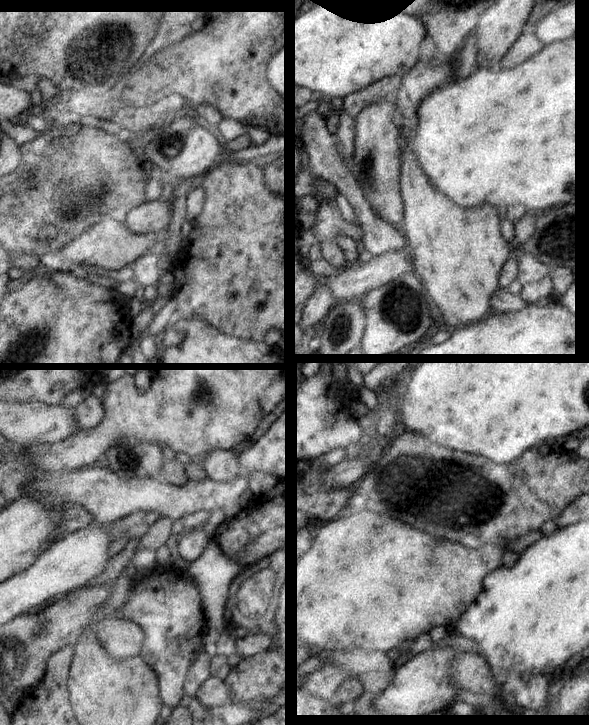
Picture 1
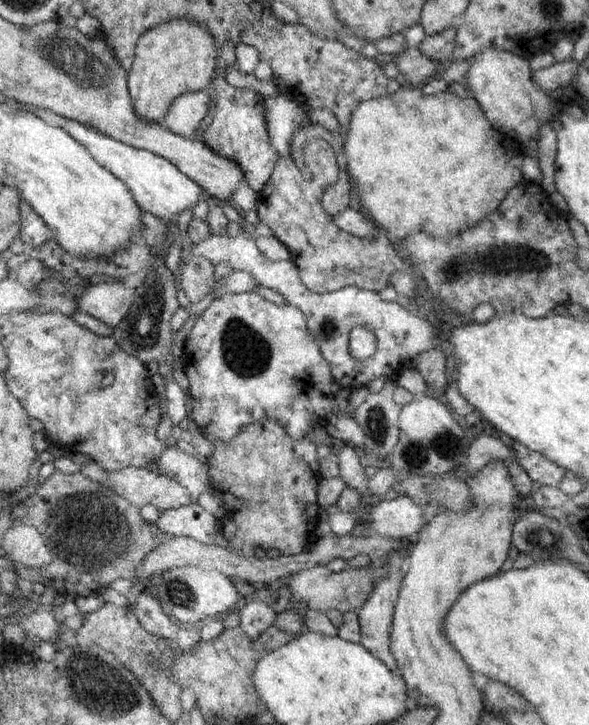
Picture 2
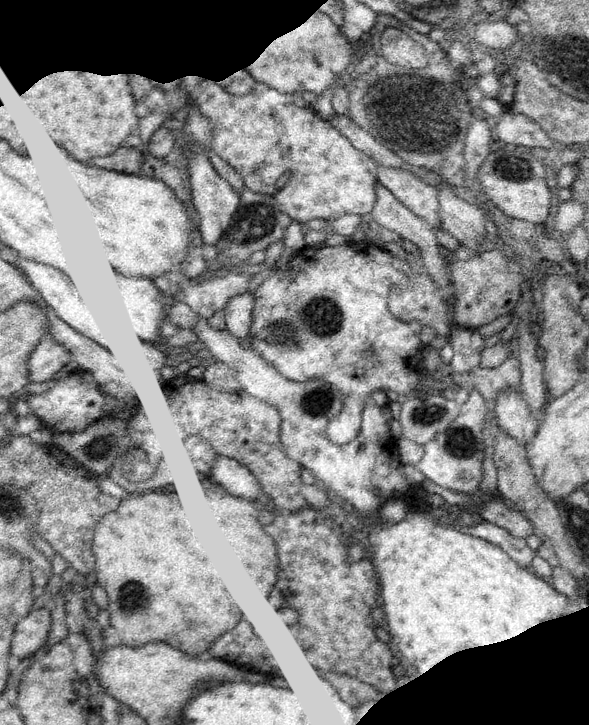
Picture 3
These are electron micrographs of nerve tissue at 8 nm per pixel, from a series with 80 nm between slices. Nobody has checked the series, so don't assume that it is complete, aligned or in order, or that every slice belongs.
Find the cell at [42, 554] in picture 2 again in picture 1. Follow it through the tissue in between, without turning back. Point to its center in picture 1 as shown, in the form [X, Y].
[6, 162]

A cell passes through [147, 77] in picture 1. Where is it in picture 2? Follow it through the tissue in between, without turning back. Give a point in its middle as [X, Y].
[221, 671]

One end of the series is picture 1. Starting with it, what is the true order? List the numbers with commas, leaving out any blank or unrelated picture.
1, 2, 3

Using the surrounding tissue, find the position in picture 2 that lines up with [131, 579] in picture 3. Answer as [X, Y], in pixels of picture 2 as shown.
[428, 125]

